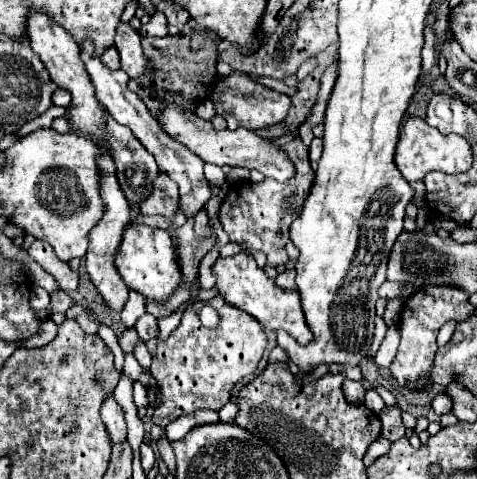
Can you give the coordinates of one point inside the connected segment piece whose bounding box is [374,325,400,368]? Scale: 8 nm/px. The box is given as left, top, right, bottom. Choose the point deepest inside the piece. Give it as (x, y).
(388, 349)

